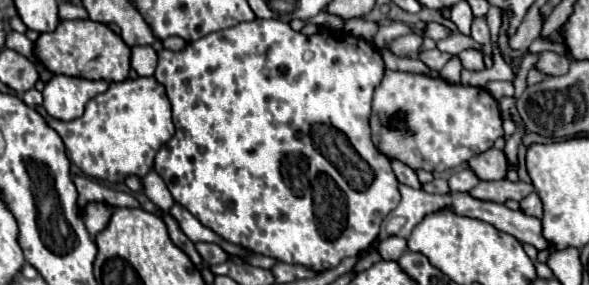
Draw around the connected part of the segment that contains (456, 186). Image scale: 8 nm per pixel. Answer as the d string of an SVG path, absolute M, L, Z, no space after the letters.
M463 168L459 172L455 172L451 178L449 178L449 188L453 192L469 192L473 186L479 184L479 178L475 178L475 174L471 174L471 170Z

